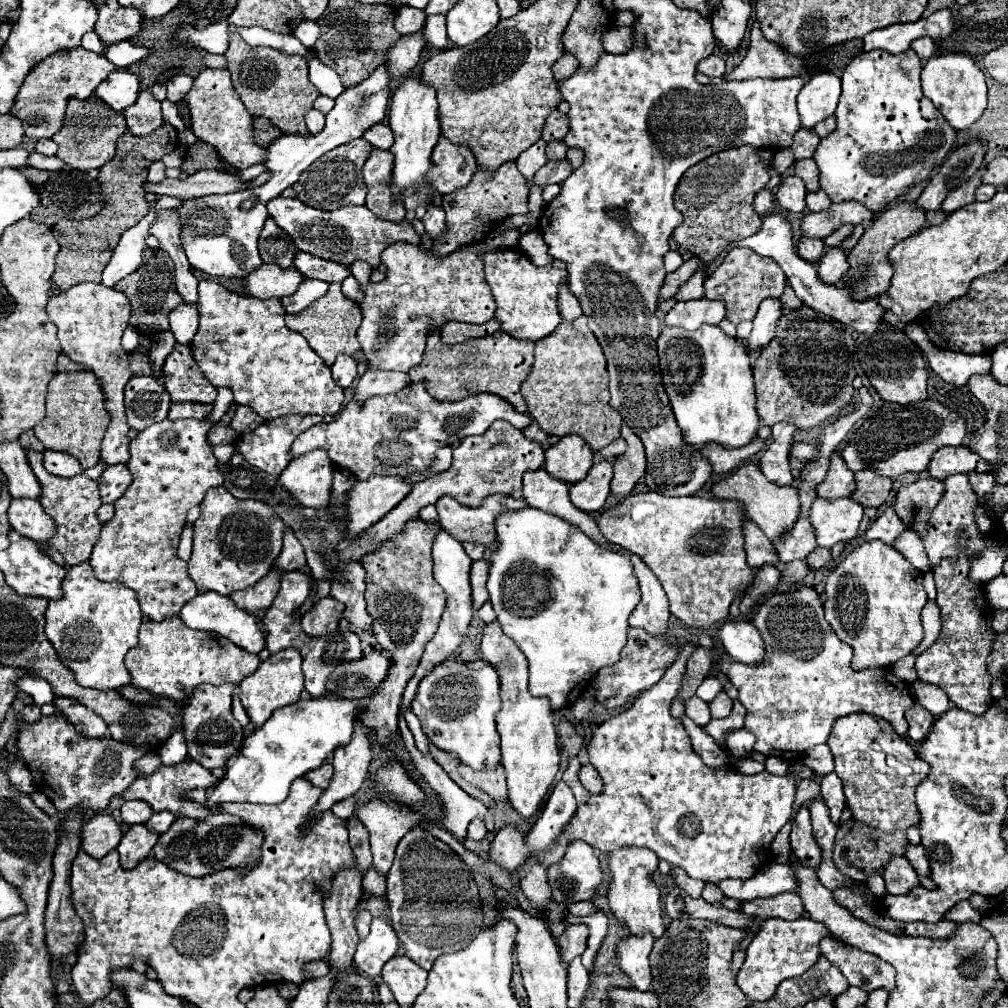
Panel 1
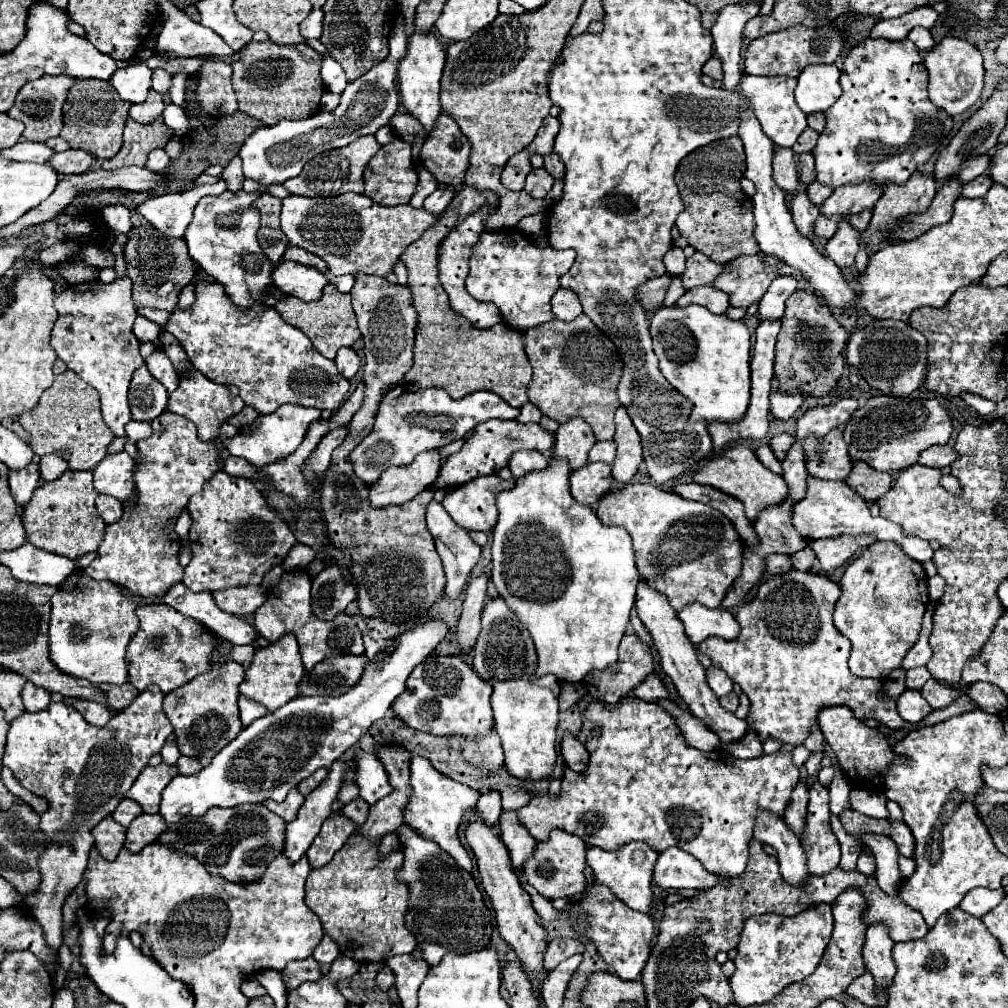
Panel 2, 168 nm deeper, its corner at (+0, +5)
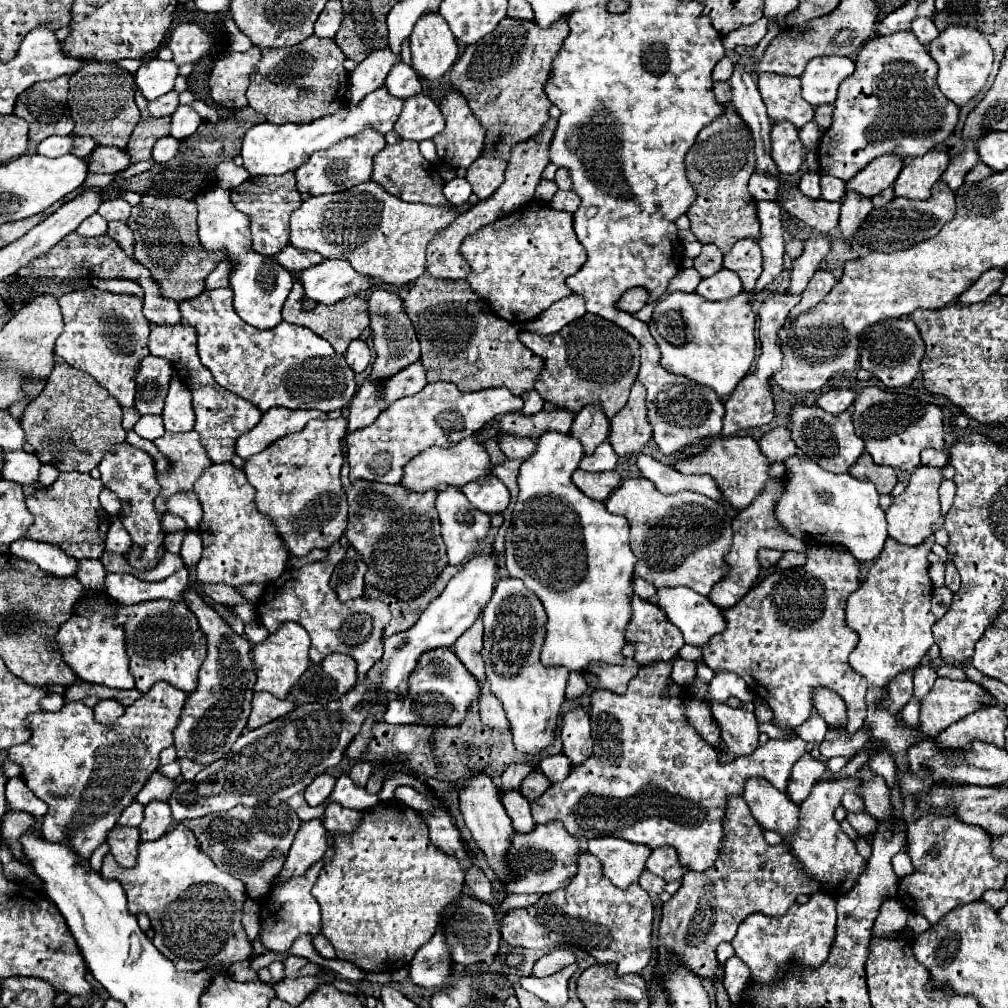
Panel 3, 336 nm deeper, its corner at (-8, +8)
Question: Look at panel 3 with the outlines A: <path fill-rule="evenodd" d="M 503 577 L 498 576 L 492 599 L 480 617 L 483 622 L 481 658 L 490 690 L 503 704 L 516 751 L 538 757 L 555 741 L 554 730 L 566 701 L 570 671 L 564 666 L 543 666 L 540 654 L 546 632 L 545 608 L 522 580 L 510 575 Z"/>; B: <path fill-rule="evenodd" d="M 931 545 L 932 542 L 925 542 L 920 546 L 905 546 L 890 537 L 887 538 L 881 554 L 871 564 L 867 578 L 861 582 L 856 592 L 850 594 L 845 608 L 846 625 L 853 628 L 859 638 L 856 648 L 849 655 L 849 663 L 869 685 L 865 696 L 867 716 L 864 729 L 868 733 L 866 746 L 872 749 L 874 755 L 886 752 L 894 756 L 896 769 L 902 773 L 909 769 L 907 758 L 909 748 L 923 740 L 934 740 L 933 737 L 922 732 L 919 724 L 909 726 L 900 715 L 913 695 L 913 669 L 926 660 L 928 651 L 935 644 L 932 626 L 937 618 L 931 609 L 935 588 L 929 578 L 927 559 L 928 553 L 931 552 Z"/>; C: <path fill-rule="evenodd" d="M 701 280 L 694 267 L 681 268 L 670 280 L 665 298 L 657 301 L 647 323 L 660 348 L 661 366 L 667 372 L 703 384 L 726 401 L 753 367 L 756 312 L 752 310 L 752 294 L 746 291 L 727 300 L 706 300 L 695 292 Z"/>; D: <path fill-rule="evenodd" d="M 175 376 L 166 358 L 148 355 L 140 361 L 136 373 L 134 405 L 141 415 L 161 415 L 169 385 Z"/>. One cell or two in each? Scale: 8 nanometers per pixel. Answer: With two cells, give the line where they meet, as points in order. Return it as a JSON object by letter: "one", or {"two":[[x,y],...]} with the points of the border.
{"A":"one","B":{"two":[[912,670],[901,672],[886,687],[887,697],[883,705],[891,713],[899,714]]},"C":{"two":[[694,292],[674,290],[666,294]]},"D":"one"}

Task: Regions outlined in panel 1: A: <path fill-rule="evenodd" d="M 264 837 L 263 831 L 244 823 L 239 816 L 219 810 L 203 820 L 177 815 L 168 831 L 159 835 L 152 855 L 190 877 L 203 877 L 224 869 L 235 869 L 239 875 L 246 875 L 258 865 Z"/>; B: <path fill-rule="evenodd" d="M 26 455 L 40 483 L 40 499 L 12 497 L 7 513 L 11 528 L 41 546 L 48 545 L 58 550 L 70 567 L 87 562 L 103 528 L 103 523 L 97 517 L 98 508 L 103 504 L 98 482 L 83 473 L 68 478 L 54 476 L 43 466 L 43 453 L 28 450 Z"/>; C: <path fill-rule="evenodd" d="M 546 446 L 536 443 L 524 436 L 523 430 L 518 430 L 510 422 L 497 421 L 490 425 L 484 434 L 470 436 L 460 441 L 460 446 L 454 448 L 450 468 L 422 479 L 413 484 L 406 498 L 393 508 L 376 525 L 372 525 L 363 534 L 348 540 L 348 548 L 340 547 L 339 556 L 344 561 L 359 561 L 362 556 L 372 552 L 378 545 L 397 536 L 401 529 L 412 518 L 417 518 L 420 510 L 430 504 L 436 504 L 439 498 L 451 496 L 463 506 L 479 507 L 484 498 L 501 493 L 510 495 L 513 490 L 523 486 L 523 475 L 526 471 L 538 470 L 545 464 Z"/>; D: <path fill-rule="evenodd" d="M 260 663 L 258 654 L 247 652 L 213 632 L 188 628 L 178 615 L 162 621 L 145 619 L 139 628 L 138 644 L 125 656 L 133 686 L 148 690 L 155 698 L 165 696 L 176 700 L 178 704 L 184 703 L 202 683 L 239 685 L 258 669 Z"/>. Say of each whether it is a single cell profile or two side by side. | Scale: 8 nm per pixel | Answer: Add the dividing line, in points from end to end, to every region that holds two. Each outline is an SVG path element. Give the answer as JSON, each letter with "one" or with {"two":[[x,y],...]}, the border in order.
{"A":"one","B":{"two":[[39,499],[41,508],[55,525],[55,530],[45,542],[46,544]]},"C":"one","D":"one"}

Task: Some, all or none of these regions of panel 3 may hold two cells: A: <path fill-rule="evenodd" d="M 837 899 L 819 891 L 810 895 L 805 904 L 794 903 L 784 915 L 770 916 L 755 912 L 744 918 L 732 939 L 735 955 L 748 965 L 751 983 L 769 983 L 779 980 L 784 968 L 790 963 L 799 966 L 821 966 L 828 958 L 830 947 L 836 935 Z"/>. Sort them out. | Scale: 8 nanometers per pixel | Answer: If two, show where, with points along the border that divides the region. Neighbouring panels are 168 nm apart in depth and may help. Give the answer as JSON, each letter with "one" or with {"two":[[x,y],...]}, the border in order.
{"A":"one"}

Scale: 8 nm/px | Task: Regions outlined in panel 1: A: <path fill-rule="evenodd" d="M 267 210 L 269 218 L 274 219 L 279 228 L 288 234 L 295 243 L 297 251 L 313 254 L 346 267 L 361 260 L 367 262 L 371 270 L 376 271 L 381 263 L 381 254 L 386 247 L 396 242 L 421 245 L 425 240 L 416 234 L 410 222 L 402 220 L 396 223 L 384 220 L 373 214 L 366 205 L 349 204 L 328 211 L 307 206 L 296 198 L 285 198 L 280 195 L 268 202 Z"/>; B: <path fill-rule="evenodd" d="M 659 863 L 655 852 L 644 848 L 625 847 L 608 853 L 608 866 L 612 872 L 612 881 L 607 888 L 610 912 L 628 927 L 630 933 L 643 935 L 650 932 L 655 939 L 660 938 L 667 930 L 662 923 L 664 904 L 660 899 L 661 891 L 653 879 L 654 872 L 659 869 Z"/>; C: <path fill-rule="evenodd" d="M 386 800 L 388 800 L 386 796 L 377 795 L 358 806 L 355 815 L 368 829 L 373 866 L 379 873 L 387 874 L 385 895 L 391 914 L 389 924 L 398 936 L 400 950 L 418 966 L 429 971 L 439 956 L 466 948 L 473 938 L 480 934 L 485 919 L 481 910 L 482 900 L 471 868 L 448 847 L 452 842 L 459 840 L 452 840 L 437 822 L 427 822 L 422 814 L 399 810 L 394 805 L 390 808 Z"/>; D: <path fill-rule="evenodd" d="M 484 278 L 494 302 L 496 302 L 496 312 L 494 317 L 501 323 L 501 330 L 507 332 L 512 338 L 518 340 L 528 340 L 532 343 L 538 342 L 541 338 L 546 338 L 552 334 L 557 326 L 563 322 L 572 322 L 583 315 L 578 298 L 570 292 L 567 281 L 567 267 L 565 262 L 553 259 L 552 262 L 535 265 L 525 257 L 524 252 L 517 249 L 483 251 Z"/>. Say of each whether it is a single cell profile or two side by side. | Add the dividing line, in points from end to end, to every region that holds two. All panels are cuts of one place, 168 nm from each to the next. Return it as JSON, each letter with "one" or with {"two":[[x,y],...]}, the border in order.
{"A":"one","B":"one","C":{"two":[[447,846],[425,829],[418,826],[414,827],[396,844],[394,857],[387,873]]},"D":{"two":[[565,284],[558,289],[556,298],[559,316],[563,320]]}}

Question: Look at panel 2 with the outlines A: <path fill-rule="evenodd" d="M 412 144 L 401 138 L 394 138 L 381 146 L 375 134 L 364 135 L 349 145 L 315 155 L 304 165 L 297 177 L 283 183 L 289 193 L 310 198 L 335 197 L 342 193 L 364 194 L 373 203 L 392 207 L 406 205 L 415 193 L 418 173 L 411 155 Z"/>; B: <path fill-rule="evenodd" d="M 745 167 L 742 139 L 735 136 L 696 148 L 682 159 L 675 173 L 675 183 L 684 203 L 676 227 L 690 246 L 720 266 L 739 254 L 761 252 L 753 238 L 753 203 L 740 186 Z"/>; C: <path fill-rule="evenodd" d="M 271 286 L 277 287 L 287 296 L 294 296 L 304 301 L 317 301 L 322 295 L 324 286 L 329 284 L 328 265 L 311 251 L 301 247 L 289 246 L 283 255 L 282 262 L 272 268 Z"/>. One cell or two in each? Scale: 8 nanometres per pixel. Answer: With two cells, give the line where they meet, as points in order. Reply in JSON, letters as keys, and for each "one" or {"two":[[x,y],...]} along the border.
{"A":{"two":[[381,146],[364,167],[362,173],[363,193]]},"B":"one","C":{"two":[[283,260],[294,260],[301,264],[307,264],[328,275]]}}

